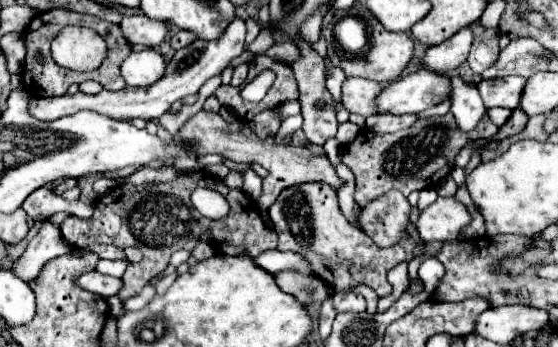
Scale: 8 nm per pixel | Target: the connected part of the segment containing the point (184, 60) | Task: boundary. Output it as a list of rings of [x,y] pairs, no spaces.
[[[234,18],[226,32],[222,32],[222,36],[218,40],[196,40],[190,46],[178,50],[166,64],[166,72],[162,76],[162,80],[156,80],[154,86],[150,88],[122,88],[118,92],[110,92],[110,90],[102,90],[98,94],[84,94],[84,92],[76,92],[76,94],[64,94],[58,98],[32,98],[30,100],[30,114],[36,116],[38,120],[44,122],[52,122],[58,120],[62,116],[70,116],[78,110],[90,110],[90,112],[98,112],[102,116],[110,116],[114,120],[132,120],[132,118],[144,118],[144,120],[154,120],[160,118],[176,100],[196,94],[200,90],[200,86],[222,74],[222,70],[244,52],[246,42],[246,24],[242,18]]]

